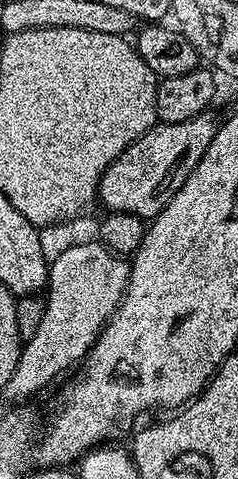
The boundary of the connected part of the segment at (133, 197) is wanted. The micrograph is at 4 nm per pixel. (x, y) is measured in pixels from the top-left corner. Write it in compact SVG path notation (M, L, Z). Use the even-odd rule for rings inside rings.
M204 112L190 122L159 122L150 126L136 142L129 144L101 176L98 201L103 210L117 214L132 214L144 220L159 215L185 184L189 172L205 156L217 129L217 122Z

